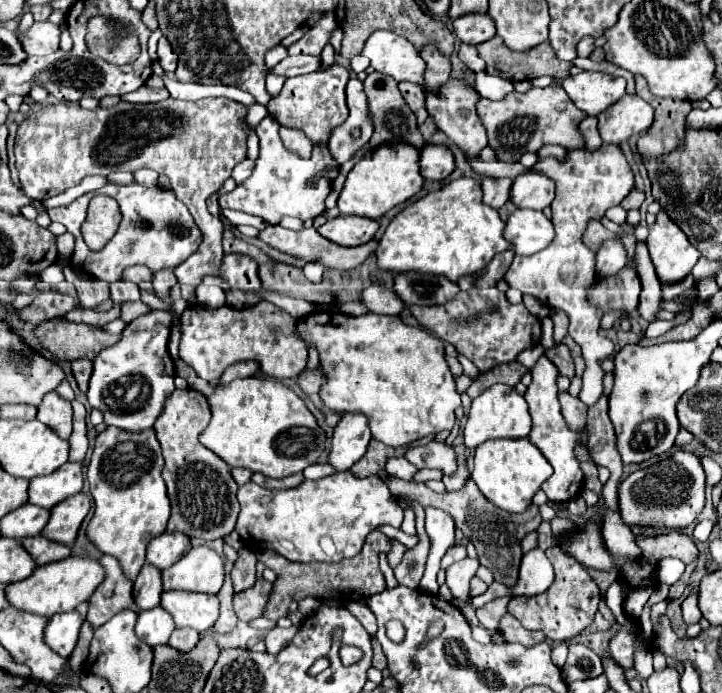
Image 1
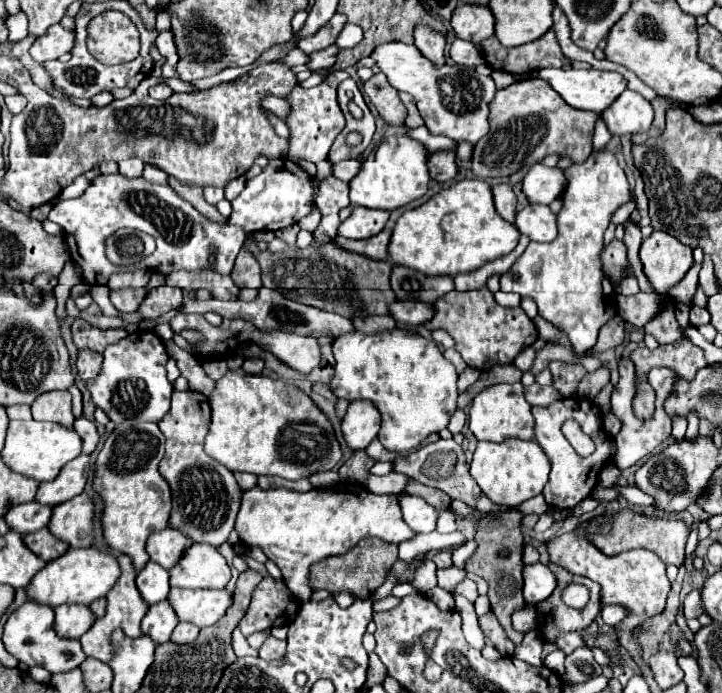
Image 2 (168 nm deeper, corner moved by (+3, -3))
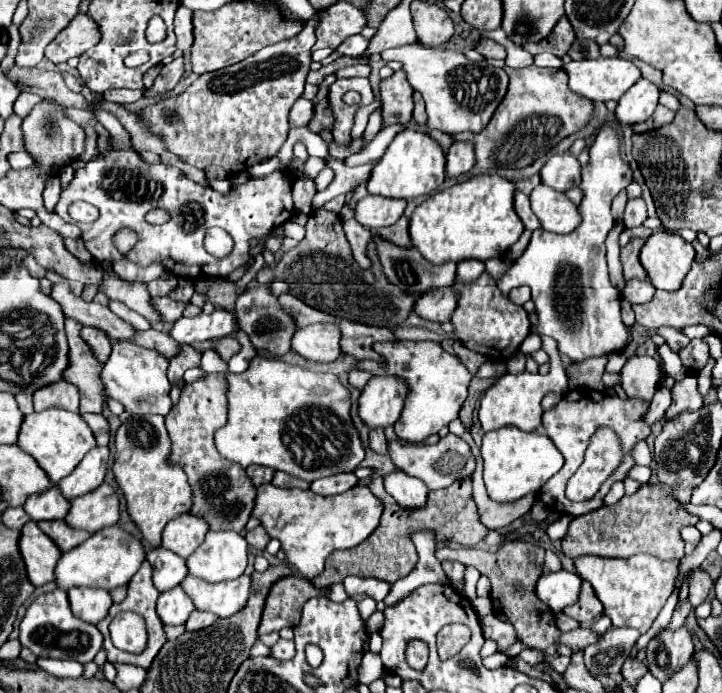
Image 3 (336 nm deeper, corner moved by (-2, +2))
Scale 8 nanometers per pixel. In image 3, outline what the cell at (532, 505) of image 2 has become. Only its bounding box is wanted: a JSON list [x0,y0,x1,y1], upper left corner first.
[388,434,474,490]

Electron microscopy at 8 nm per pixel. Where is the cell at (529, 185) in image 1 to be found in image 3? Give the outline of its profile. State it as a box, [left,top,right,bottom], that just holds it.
[540,152,582,192]

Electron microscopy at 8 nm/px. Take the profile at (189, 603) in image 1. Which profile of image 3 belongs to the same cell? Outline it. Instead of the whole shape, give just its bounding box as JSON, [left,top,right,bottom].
[182,576,250,618]

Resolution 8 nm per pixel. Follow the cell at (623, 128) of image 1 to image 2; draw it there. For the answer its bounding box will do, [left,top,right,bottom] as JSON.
[601,91,653,135]

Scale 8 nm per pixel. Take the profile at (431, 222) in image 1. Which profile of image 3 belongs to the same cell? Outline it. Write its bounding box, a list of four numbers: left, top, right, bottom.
[410,174,524,264]

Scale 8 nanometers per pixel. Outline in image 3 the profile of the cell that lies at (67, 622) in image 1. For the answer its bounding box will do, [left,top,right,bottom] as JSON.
[68,588,112,624]

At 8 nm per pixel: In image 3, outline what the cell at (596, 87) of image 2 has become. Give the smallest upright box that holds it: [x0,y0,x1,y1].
[564,56,642,100]

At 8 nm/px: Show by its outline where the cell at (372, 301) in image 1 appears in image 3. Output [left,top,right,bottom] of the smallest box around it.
[414,286,458,324]

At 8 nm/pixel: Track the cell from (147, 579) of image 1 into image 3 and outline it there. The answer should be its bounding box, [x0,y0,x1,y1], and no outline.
[146,548,188,592]

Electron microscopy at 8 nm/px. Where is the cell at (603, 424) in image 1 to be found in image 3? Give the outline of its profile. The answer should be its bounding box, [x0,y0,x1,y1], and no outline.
[574,554,678,630]

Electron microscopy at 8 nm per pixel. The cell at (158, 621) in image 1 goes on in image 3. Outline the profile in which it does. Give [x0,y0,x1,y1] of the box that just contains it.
[156,586,196,626]

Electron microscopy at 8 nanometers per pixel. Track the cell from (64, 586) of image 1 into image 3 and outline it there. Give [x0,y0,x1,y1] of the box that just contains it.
[56,524,146,590]

